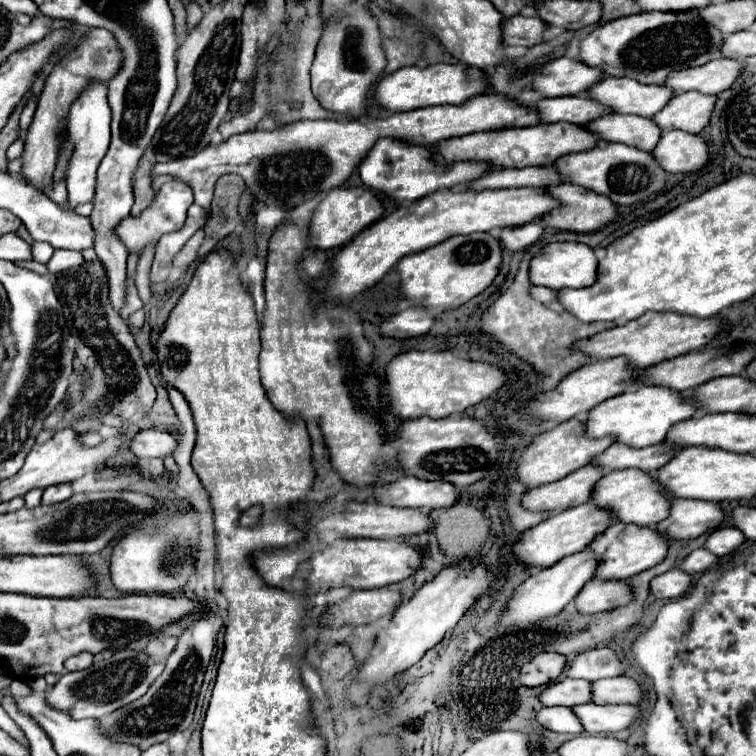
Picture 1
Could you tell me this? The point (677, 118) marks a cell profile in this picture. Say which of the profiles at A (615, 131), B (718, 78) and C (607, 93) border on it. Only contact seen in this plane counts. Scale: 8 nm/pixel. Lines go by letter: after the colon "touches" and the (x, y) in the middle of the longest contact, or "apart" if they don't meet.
A: touches (657, 124)
B: touches (695, 90)
C: touches (665, 105)

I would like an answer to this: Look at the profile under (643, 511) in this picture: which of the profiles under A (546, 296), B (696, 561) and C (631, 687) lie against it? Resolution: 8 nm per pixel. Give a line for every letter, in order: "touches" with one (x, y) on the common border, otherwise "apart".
A: apart
B: apart
C: apart

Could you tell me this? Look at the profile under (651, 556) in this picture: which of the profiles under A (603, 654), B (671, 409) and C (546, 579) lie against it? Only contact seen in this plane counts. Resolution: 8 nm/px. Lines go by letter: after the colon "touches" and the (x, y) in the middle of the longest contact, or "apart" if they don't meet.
A: apart
B: apart
C: touches (596, 560)

